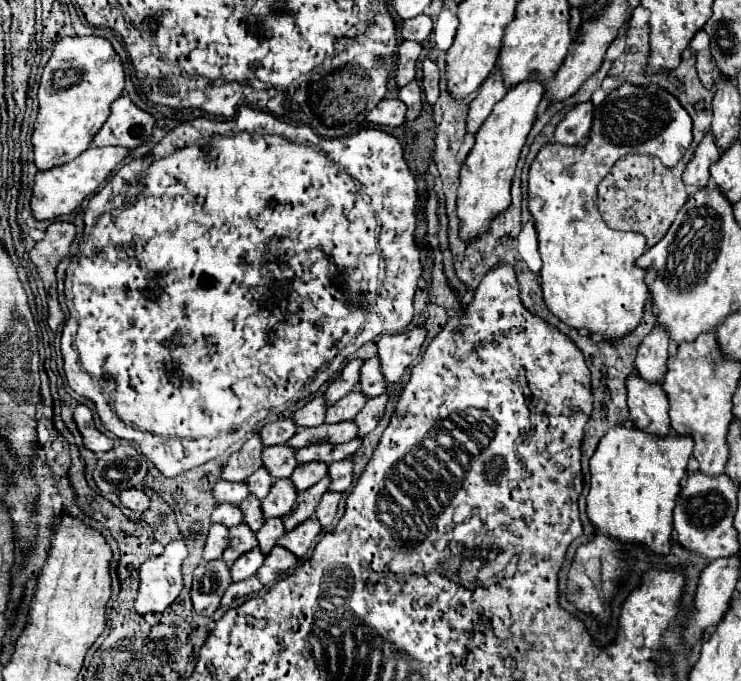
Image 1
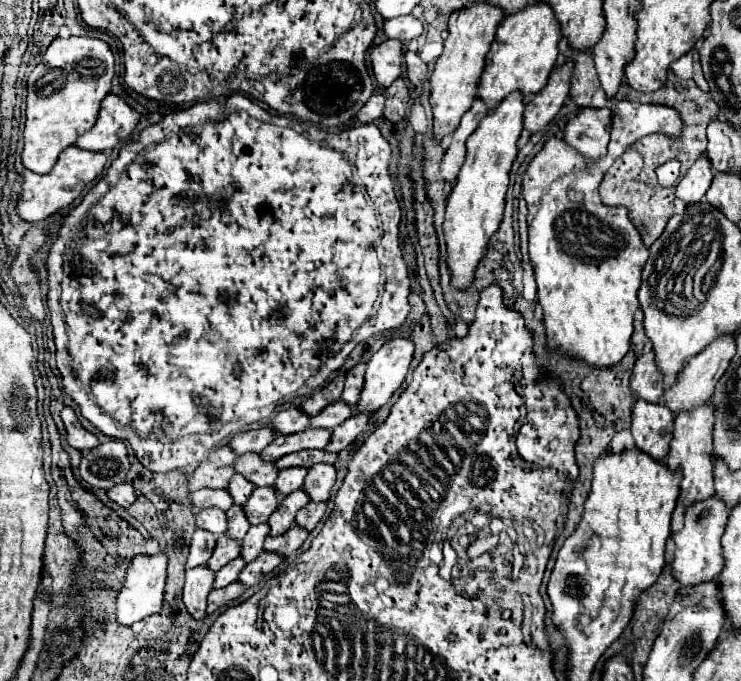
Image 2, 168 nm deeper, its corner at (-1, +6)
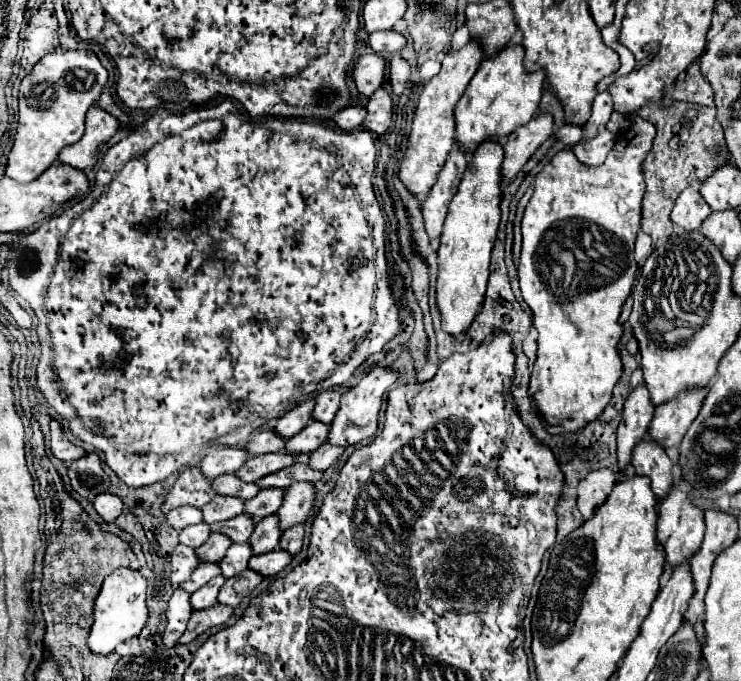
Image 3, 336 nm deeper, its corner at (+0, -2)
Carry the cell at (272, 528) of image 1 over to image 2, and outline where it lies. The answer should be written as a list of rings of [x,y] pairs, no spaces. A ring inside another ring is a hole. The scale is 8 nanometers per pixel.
[[[261,523],[261,525],[255,525],[247,531],[247,535],[241,539],[241,559],[251,563],[261,551],[263,551],[263,541],[269,533],[269,525],[267,523]]]

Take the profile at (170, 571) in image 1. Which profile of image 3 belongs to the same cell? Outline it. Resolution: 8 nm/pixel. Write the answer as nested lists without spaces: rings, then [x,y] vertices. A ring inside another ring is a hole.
[[[120,567],[110,577],[104,579],[100,595],[96,597],[94,623],[92,623],[90,637],[88,637],[88,647],[94,653],[106,655],[114,651],[116,645],[138,635],[144,629],[150,617],[148,605],[146,605],[146,589],[148,589],[148,581],[140,575],[140,571],[130,569],[130,567]]]

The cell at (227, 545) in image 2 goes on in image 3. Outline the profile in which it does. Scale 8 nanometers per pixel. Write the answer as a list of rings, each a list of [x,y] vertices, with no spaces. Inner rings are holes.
[[[204,561],[204,563],[200,563],[198,569],[190,575],[190,579],[182,583],[182,589],[186,589],[188,593],[194,593],[194,591],[198,591],[202,585],[206,585],[212,577],[216,577],[216,575],[220,575],[220,565],[218,565],[218,563],[206,563],[206,561]]]

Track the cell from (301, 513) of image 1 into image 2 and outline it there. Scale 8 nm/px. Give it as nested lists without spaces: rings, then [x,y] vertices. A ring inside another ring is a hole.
[[[301,489],[289,493],[287,497],[283,497],[281,503],[279,503],[279,507],[277,507],[277,509],[271,513],[271,517],[267,519],[267,523],[269,523],[269,527],[271,527],[269,535],[271,535],[271,537],[277,537],[277,535],[285,533],[285,531],[293,525],[295,513],[297,513],[303,505],[307,505],[307,499],[309,499],[309,497],[305,497],[305,491],[301,491]]]

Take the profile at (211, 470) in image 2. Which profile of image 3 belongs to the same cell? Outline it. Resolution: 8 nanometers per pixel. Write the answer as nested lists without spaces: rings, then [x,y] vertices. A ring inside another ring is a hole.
[[[188,467],[178,475],[178,481],[166,495],[162,509],[170,511],[182,505],[204,507],[208,501],[212,501],[212,497],[216,497],[216,491],[212,491],[212,479],[204,477],[198,467]]]

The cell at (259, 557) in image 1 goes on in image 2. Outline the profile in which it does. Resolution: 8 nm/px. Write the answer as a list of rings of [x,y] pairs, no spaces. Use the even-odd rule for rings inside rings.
[[[237,557],[235,561],[229,561],[229,565],[225,565],[217,571],[215,581],[213,581],[213,589],[221,589],[221,587],[227,587],[229,583],[237,581],[237,573],[241,573],[243,567],[245,567],[245,561],[241,561],[241,557]]]

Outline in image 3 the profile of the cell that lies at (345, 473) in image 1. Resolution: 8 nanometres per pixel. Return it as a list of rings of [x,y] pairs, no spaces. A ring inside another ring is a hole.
[[[300,481],[300,483],[288,487],[286,495],[284,495],[284,503],[278,509],[280,529],[284,531],[292,525],[304,523],[310,517],[310,513],[314,511],[314,507],[316,507],[316,487],[314,487],[314,483]]]

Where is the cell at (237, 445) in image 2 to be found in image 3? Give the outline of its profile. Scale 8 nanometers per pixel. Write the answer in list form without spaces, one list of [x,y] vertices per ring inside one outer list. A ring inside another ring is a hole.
[[[222,447],[222,449],[214,449],[210,451],[202,463],[200,469],[206,477],[218,477],[224,473],[236,473],[236,469],[240,469],[240,465],[244,465],[244,461],[248,461],[248,453],[244,453],[244,447]]]

